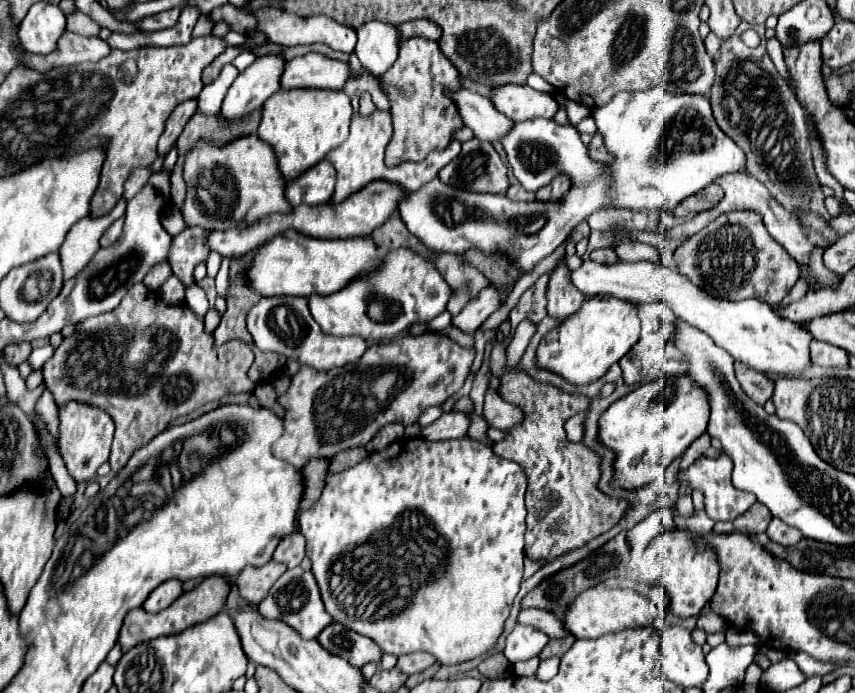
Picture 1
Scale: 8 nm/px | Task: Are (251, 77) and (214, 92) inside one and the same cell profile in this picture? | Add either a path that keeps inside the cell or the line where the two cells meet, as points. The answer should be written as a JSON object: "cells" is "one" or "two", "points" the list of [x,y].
{"cells":"two","points":[[219,112],[221,110],[222,100],[225,98],[226,92],[231,89],[233,81],[235,81],[240,72]]}

